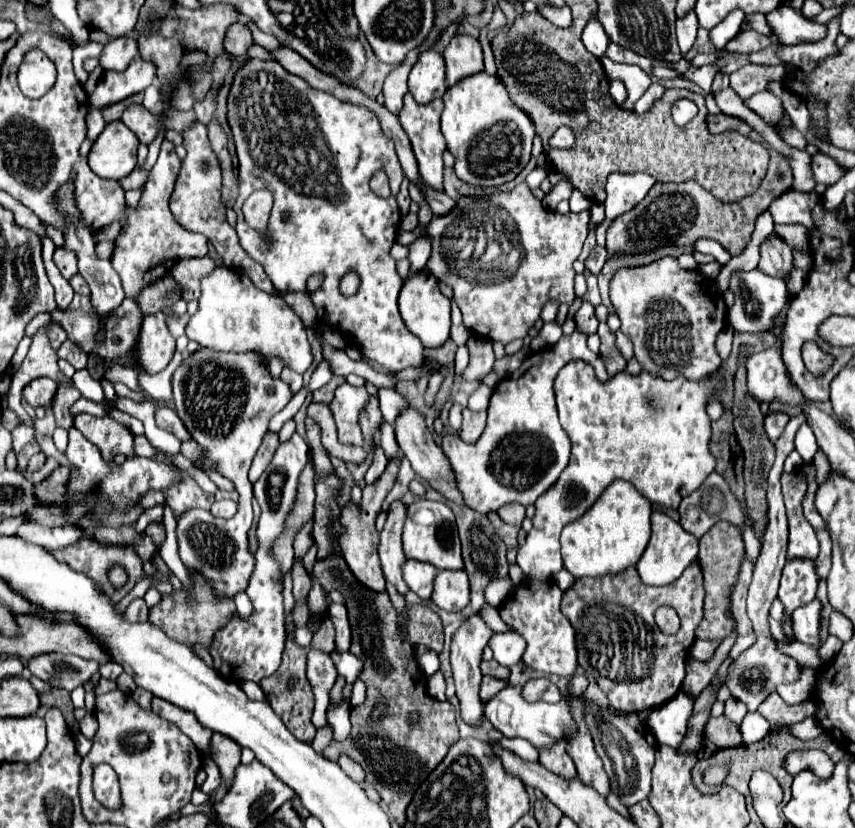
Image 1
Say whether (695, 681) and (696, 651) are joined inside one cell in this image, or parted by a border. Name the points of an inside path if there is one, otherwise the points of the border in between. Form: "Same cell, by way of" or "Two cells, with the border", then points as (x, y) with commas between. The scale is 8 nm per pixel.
Two cells, with the border (690, 656), (703, 662), (707, 662), (714, 656), (715, 651), (721, 644), (722, 640)

